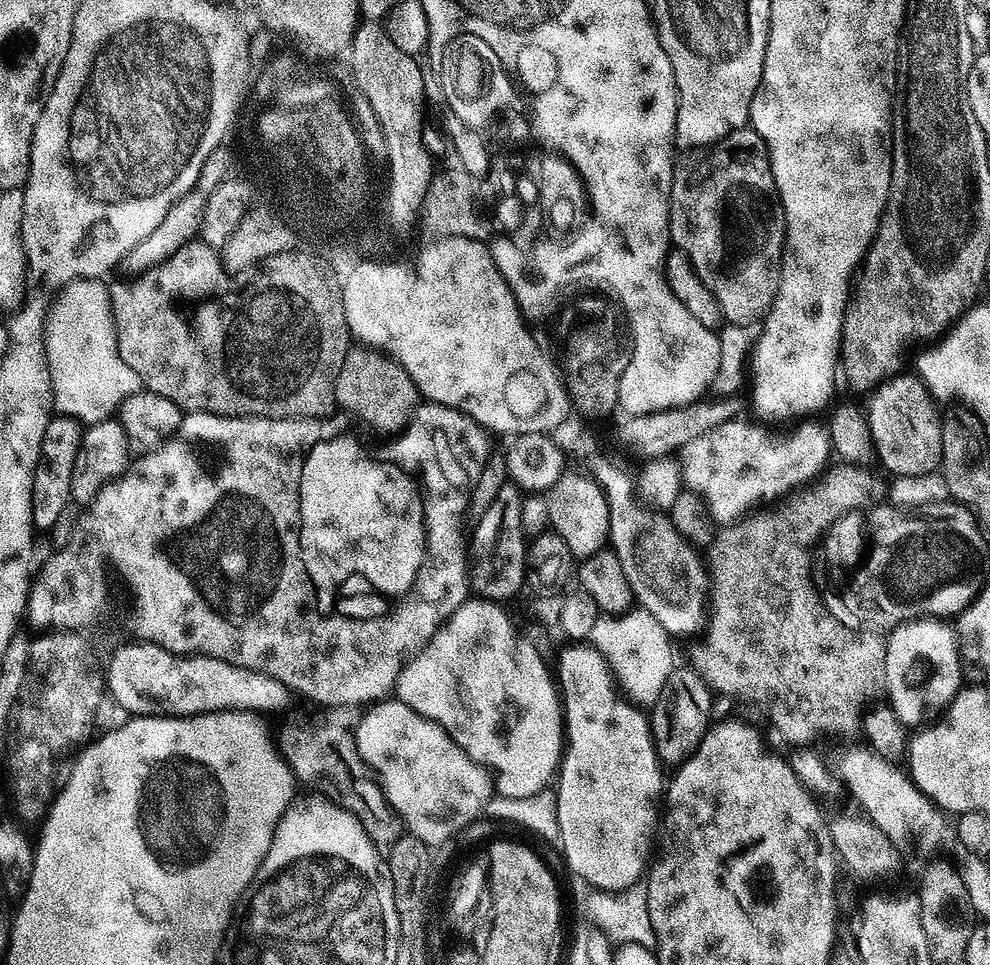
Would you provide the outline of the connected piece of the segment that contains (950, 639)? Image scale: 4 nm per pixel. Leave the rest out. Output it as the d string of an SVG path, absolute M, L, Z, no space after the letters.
M917 618L897 624L887 637L886 694L892 698L890 707L905 726L923 725L927 712L943 713L960 693L962 645L957 629L948 624L940 618Z

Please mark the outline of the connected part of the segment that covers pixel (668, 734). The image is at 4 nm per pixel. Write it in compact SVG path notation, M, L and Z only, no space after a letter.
M685 666L685 668L673 667L672 673L666 678L666 686L662 686L662 694L650 708L652 740L656 744L656 755L660 757L661 765L668 766L668 764L672 764L671 766L679 766L696 753L696 747L700 745L702 738L707 734L710 721L713 719L713 717L711 718L712 699L714 699L712 689L696 673L695 668L691 666Z

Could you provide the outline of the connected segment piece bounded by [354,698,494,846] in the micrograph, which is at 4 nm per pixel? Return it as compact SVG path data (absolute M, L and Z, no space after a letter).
M385 698L369 708L354 727L361 760L378 777L388 803L407 821L407 831L426 845L441 846L450 839L448 831L460 824L456 816L483 813L494 795L493 777L458 747L442 725L427 720L401 700Z

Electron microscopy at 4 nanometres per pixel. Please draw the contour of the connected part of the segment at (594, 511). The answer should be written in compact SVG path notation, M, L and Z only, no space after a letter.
M568 470L562 478L558 478L558 482L554 482L554 486L546 495L550 506L551 531L557 532L562 542L570 546L570 554L576 557L577 561L586 559L608 544L610 510L604 492L595 479Z

